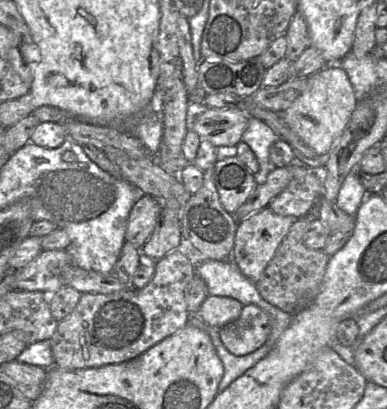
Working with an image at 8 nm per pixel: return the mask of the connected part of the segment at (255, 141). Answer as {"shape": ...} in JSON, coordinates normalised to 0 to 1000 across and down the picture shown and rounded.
{"shape":[[[643,284],[638,313],[625,330],[625,347],[641,352],[664,386],[669,416],[656,428],[661,450],[682,447],[708,413],[708,403],[695,389],[695,367],[718,340],[721,333],[690,303]]]}

